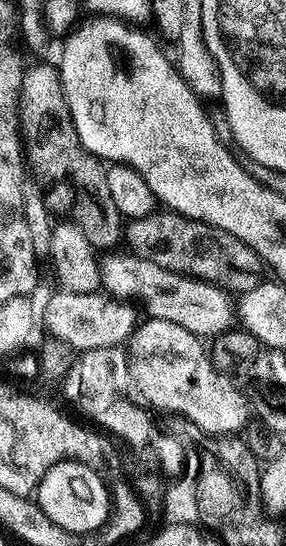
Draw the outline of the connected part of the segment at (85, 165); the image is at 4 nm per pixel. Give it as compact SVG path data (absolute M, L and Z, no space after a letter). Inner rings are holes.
M55 63L40 64L25 71L18 104L26 168L31 175L32 172L36 175L35 183L44 193L45 206L51 215L78 225L93 248L115 249L122 240L122 217L110 196L108 168L100 157L90 155L82 146L74 122L66 114L66 98Z

